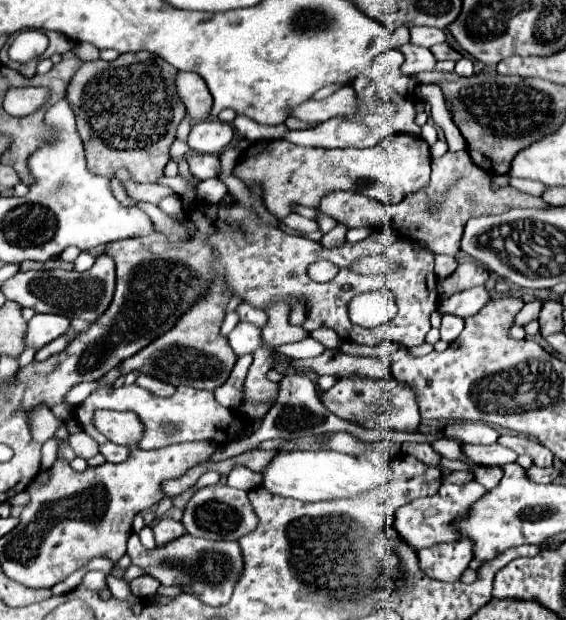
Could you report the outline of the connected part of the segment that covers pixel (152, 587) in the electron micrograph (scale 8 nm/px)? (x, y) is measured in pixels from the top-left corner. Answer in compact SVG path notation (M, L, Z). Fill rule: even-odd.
M148 575L140 576L130 583L131 592L135 596L150 597L157 593L160 583Z

